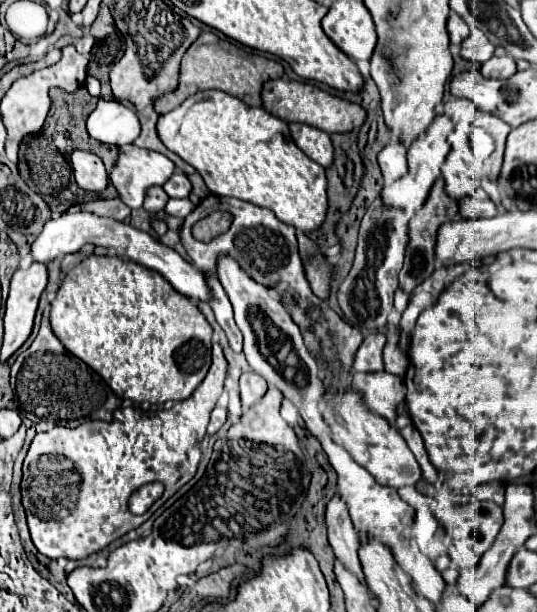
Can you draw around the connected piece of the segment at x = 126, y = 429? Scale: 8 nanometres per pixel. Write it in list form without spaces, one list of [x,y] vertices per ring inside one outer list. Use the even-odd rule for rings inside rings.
[[[216,342],[216,344],[212,345],[212,366],[210,366],[206,378],[204,378],[202,384],[194,390],[194,396],[190,396],[190,398],[178,402],[174,408],[170,408],[170,410],[142,410],[140,406],[128,406],[128,408],[118,408],[118,410],[114,412],[114,420],[112,420],[112,422],[86,422],[86,424],[82,424],[82,426],[76,426],[76,428],[60,428],[60,426],[58,426],[58,428],[54,428],[54,430],[36,434],[34,440],[32,440],[32,444],[30,444],[28,454],[26,454],[26,458],[24,458],[24,466],[22,466],[22,484],[20,484],[20,488],[22,488],[22,506],[24,506],[24,510],[26,510],[28,530],[30,530],[30,536],[32,536],[32,542],[34,542],[36,550],[38,550],[42,556],[52,558],[52,560],[56,560],[56,558],[70,558],[70,560],[88,558],[90,554],[100,552],[102,548],[106,548],[112,540],[116,540],[116,538],[124,536],[126,532],[130,532],[130,530],[138,528],[140,524],[144,524],[170,496],[174,496],[188,480],[192,480],[194,474],[196,474],[196,470],[198,470],[198,462],[200,462],[200,442],[202,442],[202,438],[206,436],[206,426],[208,426],[208,422],[210,422],[210,412],[214,410],[214,406],[216,406],[224,390],[226,370],[228,370],[228,362],[226,362],[226,358],[224,358],[222,346]],[[148,482],[162,482],[166,490],[164,490],[162,498],[156,500],[154,506],[152,506],[146,514],[136,516],[136,514],[132,514],[132,512],[128,510],[128,498],[132,496],[132,492],[136,492],[140,486],[148,484]]]

